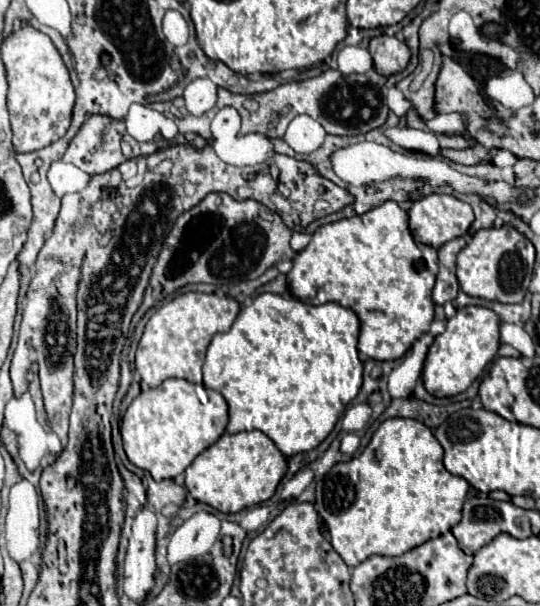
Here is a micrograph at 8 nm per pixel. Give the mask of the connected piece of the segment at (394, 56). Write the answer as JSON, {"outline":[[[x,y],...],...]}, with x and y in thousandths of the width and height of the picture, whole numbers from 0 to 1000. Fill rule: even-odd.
{"outline":[[[720,58],[691,61],[683,71],[683,87],[691,94],[694,117],[702,117],[702,124],[713,127],[746,117],[761,94],[750,68],[739,68],[735,61],[720,61]]]}

